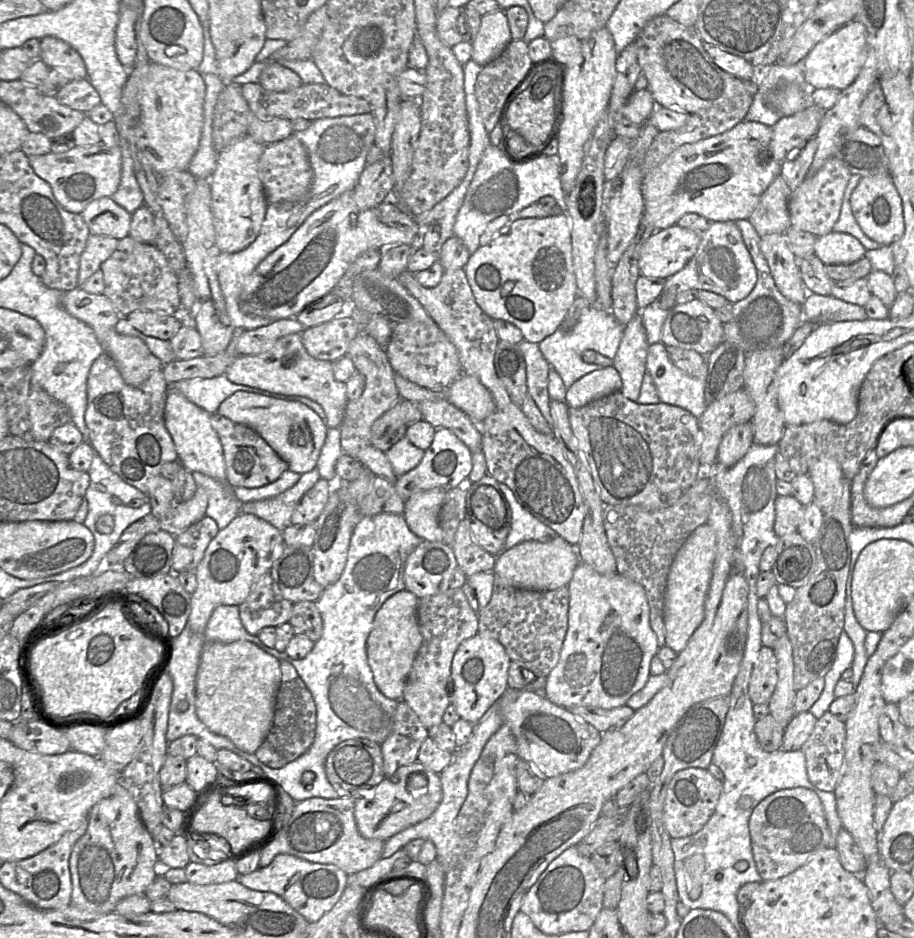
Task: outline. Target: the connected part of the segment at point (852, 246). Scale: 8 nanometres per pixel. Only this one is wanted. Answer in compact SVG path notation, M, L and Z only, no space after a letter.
M831 231L817 237L814 254L823 264L850 264L864 257L866 249L854 236Z

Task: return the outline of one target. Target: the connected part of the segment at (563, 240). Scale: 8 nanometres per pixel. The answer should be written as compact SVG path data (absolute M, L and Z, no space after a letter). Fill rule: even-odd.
M562 213L509 223L488 244L470 255L464 270L477 304L488 316L512 323L521 330L524 340L539 344L561 326L578 296L569 216ZM540 249L560 250L553 251L560 264L550 264L547 278L549 285L556 285L554 291L540 289L533 279L534 257Z

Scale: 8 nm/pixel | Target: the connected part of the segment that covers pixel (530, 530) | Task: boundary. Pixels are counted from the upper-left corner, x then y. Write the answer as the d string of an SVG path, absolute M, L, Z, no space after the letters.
M499 483L499 487L505 495L512 513L511 529L505 540L504 550L508 550L524 541L547 542L557 536L552 528L534 517L518 502L506 484Z

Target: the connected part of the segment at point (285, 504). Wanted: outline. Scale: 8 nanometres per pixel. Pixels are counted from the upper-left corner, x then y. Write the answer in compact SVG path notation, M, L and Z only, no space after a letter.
M315 468L302 474L293 487L275 497L242 503L241 513L256 515L282 532L291 524L291 516L298 502L319 479Z

